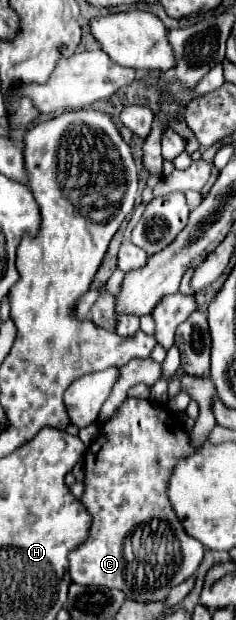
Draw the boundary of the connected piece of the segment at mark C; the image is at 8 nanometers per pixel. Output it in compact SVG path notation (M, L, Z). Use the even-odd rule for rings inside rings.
M126 399L126 403L122 403L122 407L116 411L116 415L106 421L98 433L98 437L90 443L86 455L84 455L84 471L86 471L86 477L84 477L84 483L86 483L86 493L84 497L80 499L86 509L90 511L92 515L92 527L90 527L90 537L86 541L86 545L82 545L82 549L76 549L74 553L70 553L70 577L74 583L78 585L102 585L102 587L116 587L116 589L122 589L130 599L134 601L144 601L144 603L150 603L150 601L164 601L170 593L172 587L176 587L178 583L182 583L186 577L194 575L198 565L202 563L202 557L204 557L204 547L200 545L200 541L196 541L194 537L190 537L178 515L174 513L172 505L170 505L170 499L168 499L168 477L174 469L174 465L178 465L182 459L190 457L196 453L196 447L190 443L190 435L184 431L182 423L176 419L176 415L172 411L168 411L164 405L154 405L146 399Z

